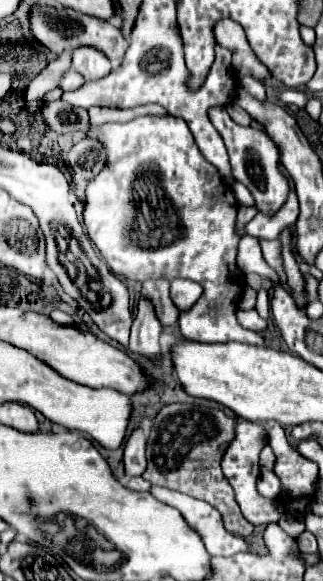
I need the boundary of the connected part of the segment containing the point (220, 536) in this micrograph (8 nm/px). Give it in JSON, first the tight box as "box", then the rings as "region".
{"box":[150,486,268,556],"region":[[[152,486],[150,492],[152,492],[160,502],[178,508],[178,510],[184,514],[186,522],[202,536],[204,546],[206,546],[206,550],[208,550],[212,556],[234,556],[234,554],[238,554],[238,552],[250,552],[250,554],[256,552],[258,556],[268,554],[268,548],[266,548],[264,544],[260,546],[260,544],[256,544],[256,542],[250,542],[250,540],[246,540],[246,538],[242,538],[242,536],[236,536],[236,534],[228,532],[228,530],[224,528],[224,524],[222,524],[220,512],[218,512],[214,506],[210,506],[208,502],[198,500],[198,498],[192,498],[192,496],[182,494],[182,492],[174,492],[174,490],[168,490],[168,488],[160,488],[160,486]]]}

